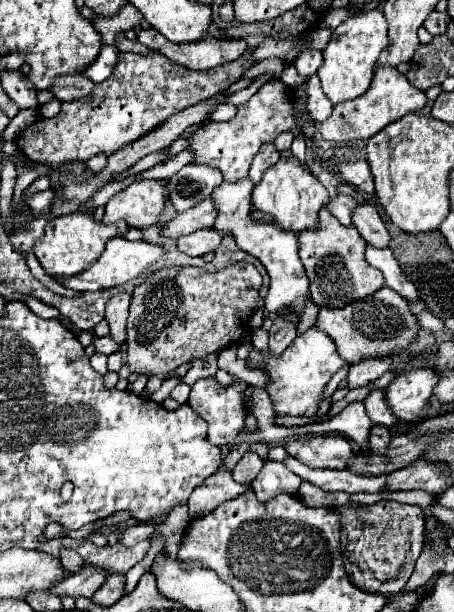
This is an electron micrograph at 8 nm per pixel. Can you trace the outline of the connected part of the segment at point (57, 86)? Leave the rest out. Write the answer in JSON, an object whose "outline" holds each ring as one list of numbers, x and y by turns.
{"outline":[[71,74,71,76,59,76,53,80,51,84,51,92,55,98,59,98,61,102,69,102,69,100,79,100,81,96,89,96,93,92,95,84,81,76,81,74]]}

